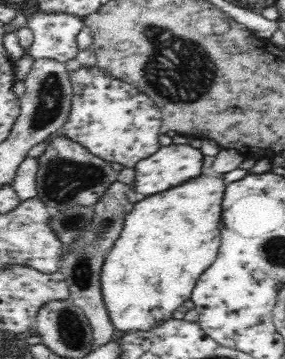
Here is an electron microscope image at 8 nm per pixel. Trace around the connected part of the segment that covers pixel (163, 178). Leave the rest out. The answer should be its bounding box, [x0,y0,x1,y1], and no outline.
[133,144,202,197]

